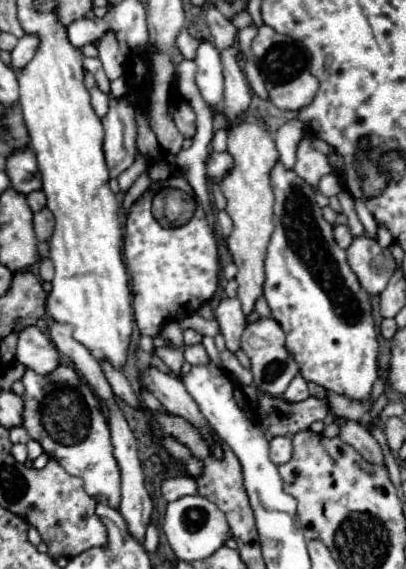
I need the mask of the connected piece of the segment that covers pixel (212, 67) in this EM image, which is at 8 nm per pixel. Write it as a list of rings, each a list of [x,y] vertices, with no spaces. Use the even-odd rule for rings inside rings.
[[[203,40],[197,48],[197,86],[201,90],[203,100],[207,106],[215,108],[223,100],[223,74],[221,74],[221,58],[219,50]]]

